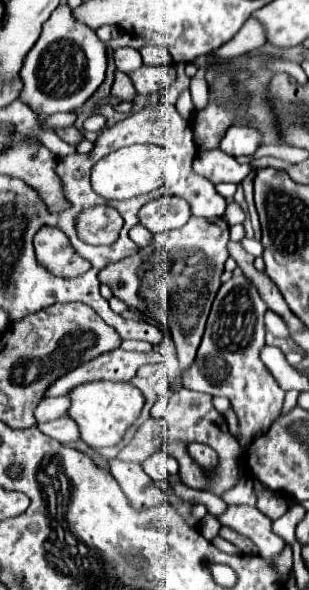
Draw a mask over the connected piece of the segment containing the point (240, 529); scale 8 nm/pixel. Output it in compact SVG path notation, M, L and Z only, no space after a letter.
M249 505L229 507L219 517L219 521L221 525L229 525L237 533L249 537L259 547L259 555L265 559L279 557L281 551L285 549L285 541L277 533L273 533L273 521L257 507Z

